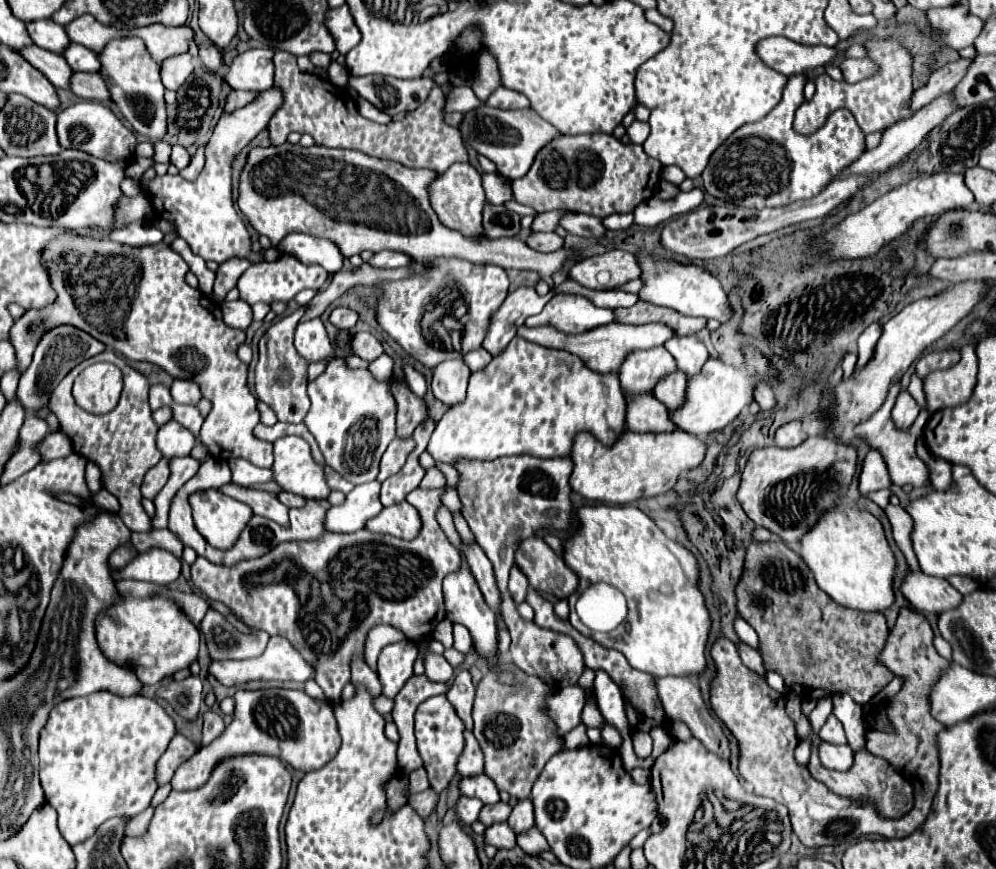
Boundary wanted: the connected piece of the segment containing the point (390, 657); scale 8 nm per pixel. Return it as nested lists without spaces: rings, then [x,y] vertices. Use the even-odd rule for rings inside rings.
[[[411,640],[389,644],[379,654],[379,680],[383,696],[395,698],[405,682],[413,676],[413,664],[417,660],[417,646]]]

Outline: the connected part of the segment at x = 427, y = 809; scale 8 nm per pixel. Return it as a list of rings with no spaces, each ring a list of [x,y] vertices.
[[[429,788],[427,792],[421,792],[421,794],[411,794],[411,796],[409,796],[409,804],[417,810],[417,814],[419,814],[421,818],[427,818],[427,816],[435,810],[437,800],[439,800],[439,796],[437,796],[431,788]]]

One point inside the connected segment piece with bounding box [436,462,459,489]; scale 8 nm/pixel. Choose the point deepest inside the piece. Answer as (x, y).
(452, 476)

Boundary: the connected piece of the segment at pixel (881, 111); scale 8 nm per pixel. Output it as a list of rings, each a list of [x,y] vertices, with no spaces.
[[[873,38],[867,40],[865,44],[867,56],[877,64],[877,72],[857,84],[847,84],[847,82],[837,82],[829,76],[817,76],[815,82],[815,96],[805,102],[803,106],[799,106],[795,110],[795,130],[799,134],[813,134],[817,128],[821,128],[827,120],[827,114],[839,108],[849,108],[849,112],[855,116],[859,128],[867,134],[873,132],[885,132],[887,128],[891,128],[893,124],[897,124],[899,120],[909,118],[911,112],[911,94],[913,94],[913,86],[911,86],[911,64],[913,58],[907,52],[907,48],[895,40],[895,38]]]

